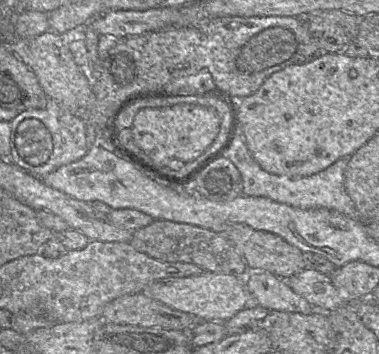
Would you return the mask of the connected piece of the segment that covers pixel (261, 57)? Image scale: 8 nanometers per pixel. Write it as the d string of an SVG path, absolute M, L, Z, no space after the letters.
M227 16L227 17L215 17L212 19L201 20L199 26L188 26L180 28L165 28L163 30L148 32L140 34L137 36L119 38L119 42L113 46L107 52L107 55L103 59L98 59L96 65L94 66L93 76L94 83L91 87L92 92L95 96L95 105L92 110L90 110L88 119L86 120L86 134L88 141L88 150L95 143L105 143L102 137L102 129L107 120L115 113L120 102L130 93L139 91L139 90L149 90L149 89L158 89L164 88L168 82L172 79L178 79L181 77L186 77L190 75L195 75L200 72L202 69L206 69L212 76L212 79L218 90L227 92L233 100L240 100L242 98L253 95L262 83L268 78L271 74L278 72L289 65L294 64L304 64L318 58L323 51L319 48L318 44L315 42L315 39L312 37L309 32L306 22L302 18L290 17L290 16L253 16L253 17L240 17L240 16Z

